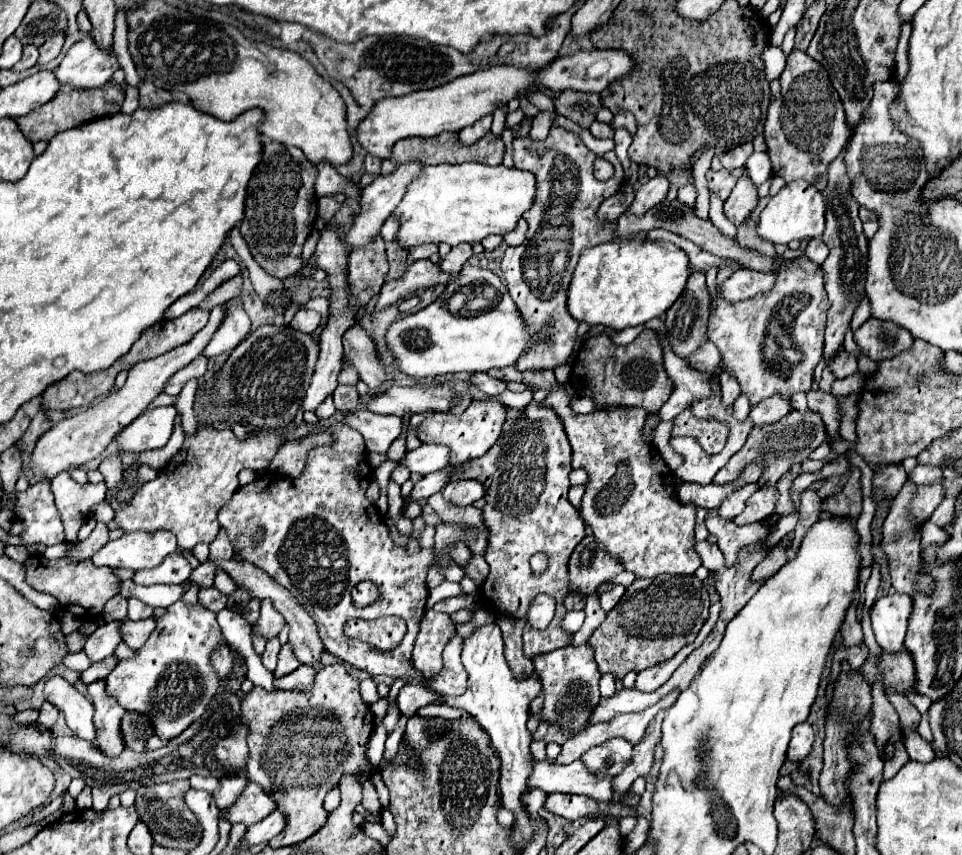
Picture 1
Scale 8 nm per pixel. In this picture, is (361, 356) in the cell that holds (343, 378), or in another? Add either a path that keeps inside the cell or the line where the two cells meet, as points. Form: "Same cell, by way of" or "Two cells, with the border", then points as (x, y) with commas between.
Two cells, with the border (344, 358), (346, 360), (349, 360), (350, 364), (355, 365), (356, 370), (358, 371), (358, 374), (360, 375), (361, 379)

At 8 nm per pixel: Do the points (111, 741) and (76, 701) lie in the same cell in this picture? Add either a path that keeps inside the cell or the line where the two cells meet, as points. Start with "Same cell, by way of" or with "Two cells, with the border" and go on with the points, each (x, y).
Two cells, with the border (87, 695), (89, 695), (89, 699), (91, 699), (91, 701), (93, 702), (93, 707), (95, 708), (95, 714), (93, 717), (95, 739), (91, 741)

